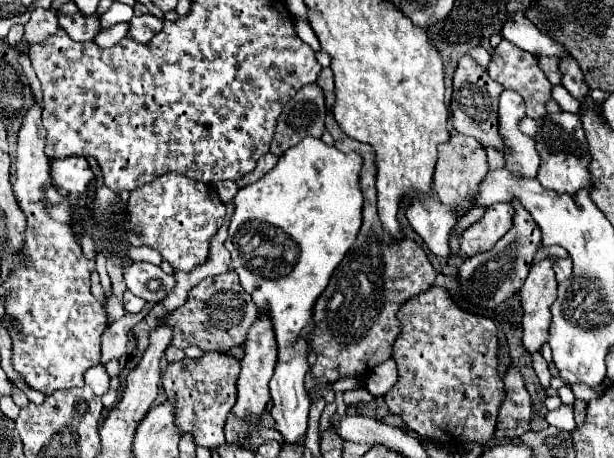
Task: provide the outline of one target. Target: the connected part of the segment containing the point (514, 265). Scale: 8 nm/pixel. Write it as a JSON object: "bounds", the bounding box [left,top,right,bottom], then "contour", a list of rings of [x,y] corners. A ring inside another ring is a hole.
{"bounds":[459,199,541,309],"contour":[[[513,199],[509,203],[515,209],[513,227],[505,233],[505,237],[493,249],[465,259],[465,263],[459,269],[461,293],[473,305],[479,305],[485,309],[495,309],[503,299],[507,299],[509,295],[513,295],[515,291],[519,291],[523,287],[529,267],[533,263],[533,257],[535,257],[537,249],[541,247],[541,231],[539,231],[539,225],[531,219],[531,213],[527,213],[521,207],[519,199]]]}

